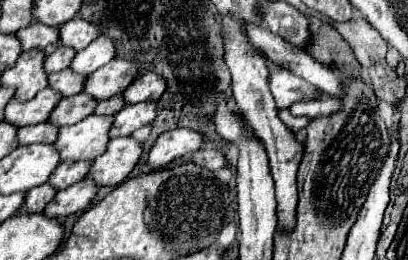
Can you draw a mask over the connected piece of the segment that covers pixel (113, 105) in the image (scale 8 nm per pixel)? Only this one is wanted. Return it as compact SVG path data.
M117 95L117 97L111 97L111 99L101 101L101 103L97 105L97 109L95 109L95 115L115 115L115 113L119 113L123 107L125 107L125 101L121 101L121 97Z

